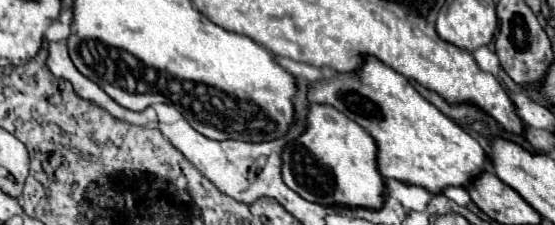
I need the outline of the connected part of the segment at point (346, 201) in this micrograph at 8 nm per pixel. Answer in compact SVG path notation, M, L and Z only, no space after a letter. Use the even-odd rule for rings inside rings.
M313 105L309 129L283 151L283 181L311 203L379 209L385 203L385 177L379 173L377 153L375 139L355 121L331 105Z

